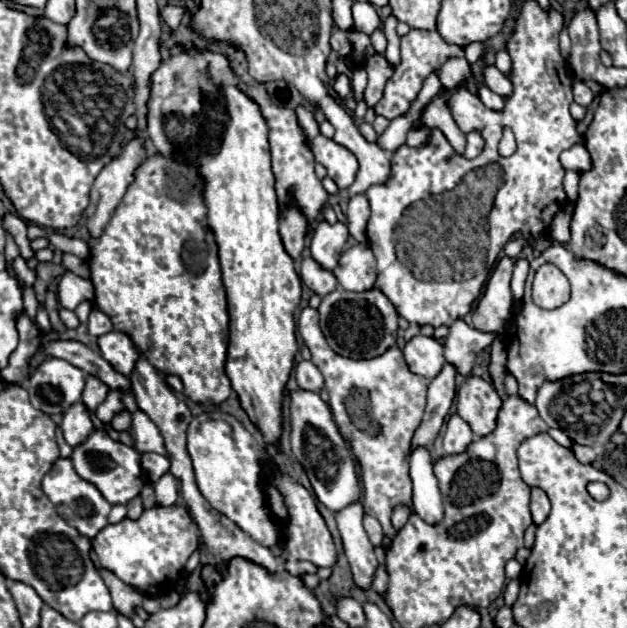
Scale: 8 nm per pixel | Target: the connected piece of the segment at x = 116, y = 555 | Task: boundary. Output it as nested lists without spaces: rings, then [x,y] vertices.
[[[171,505],[171,507],[151,507],[145,509],[141,513],[139,519],[123,519],[119,523],[109,523],[103,531],[99,531],[99,535],[93,539],[93,549],[103,565],[103,569],[113,571],[123,583],[135,587],[139,593],[147,595],[147,597],[159,597],[169,593],[171,589],[175,589],[179,575],[187,563],[187,559],[191,557],[191,553],[199,547],[199,529],[195,527],[189,511],[183,505]]]

